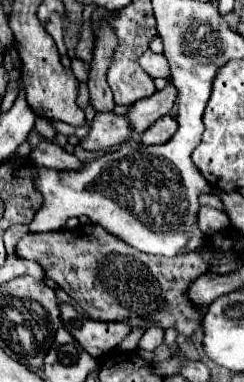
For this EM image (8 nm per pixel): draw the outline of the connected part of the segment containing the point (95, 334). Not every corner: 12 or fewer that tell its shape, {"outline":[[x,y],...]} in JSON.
{"outline":[[71,305],[59,309],[65,329],[93,357],[115,349],[127,323],[81,321]]}

